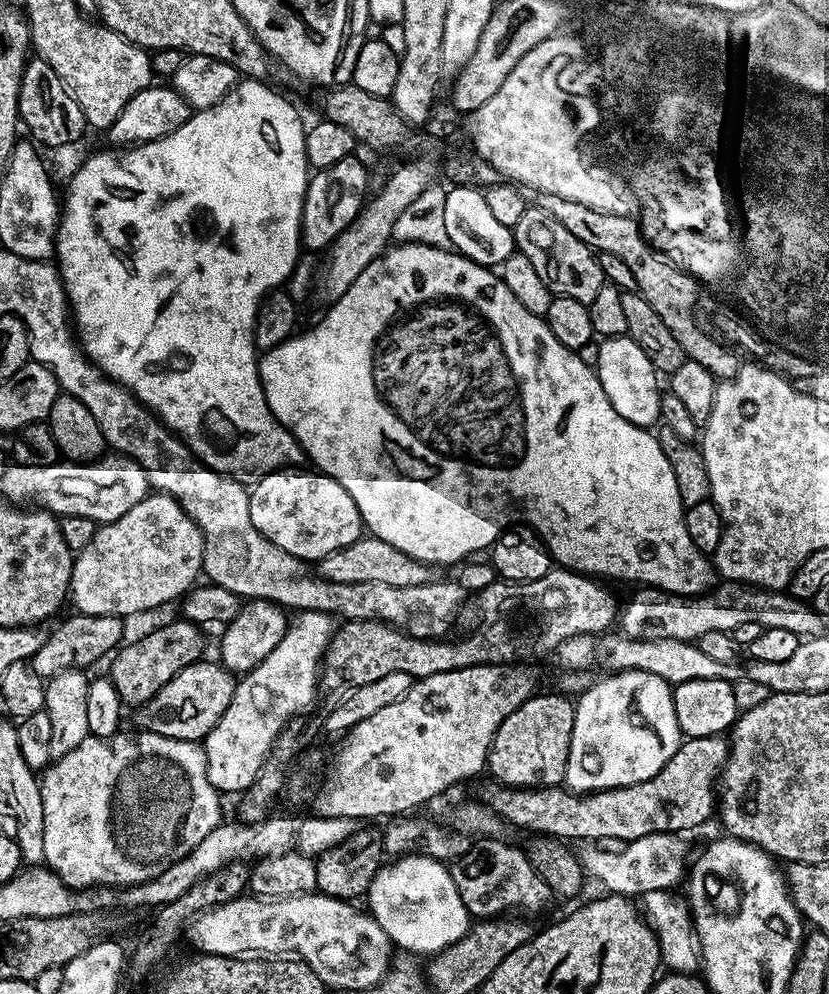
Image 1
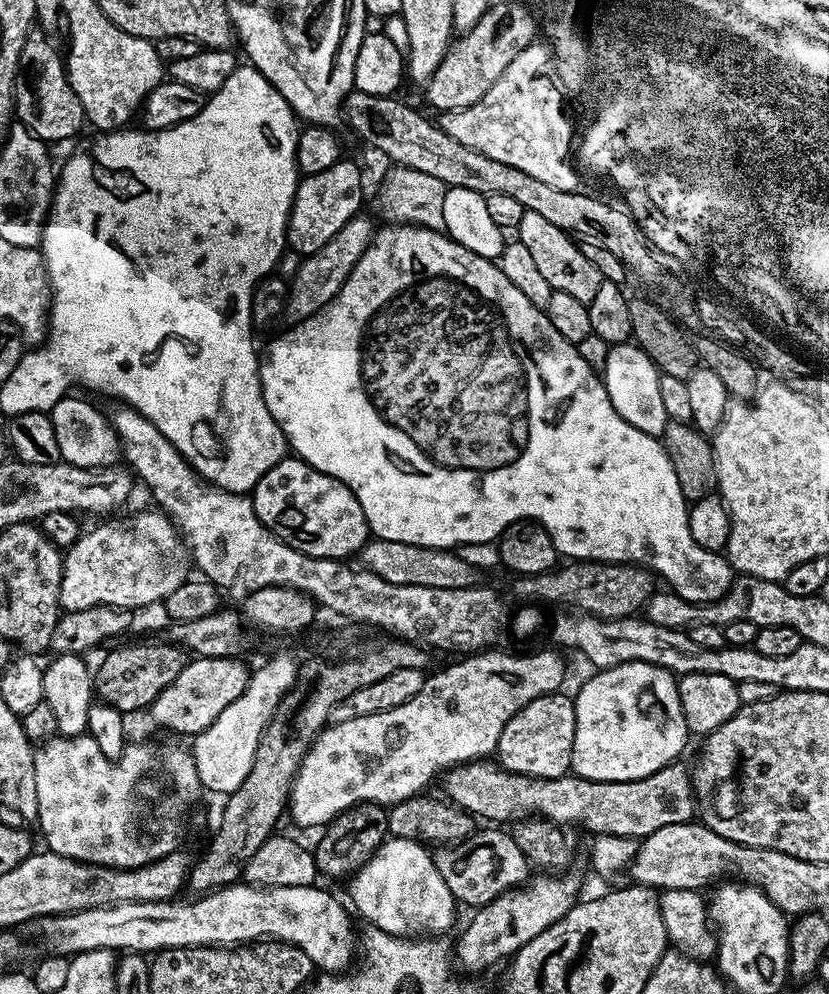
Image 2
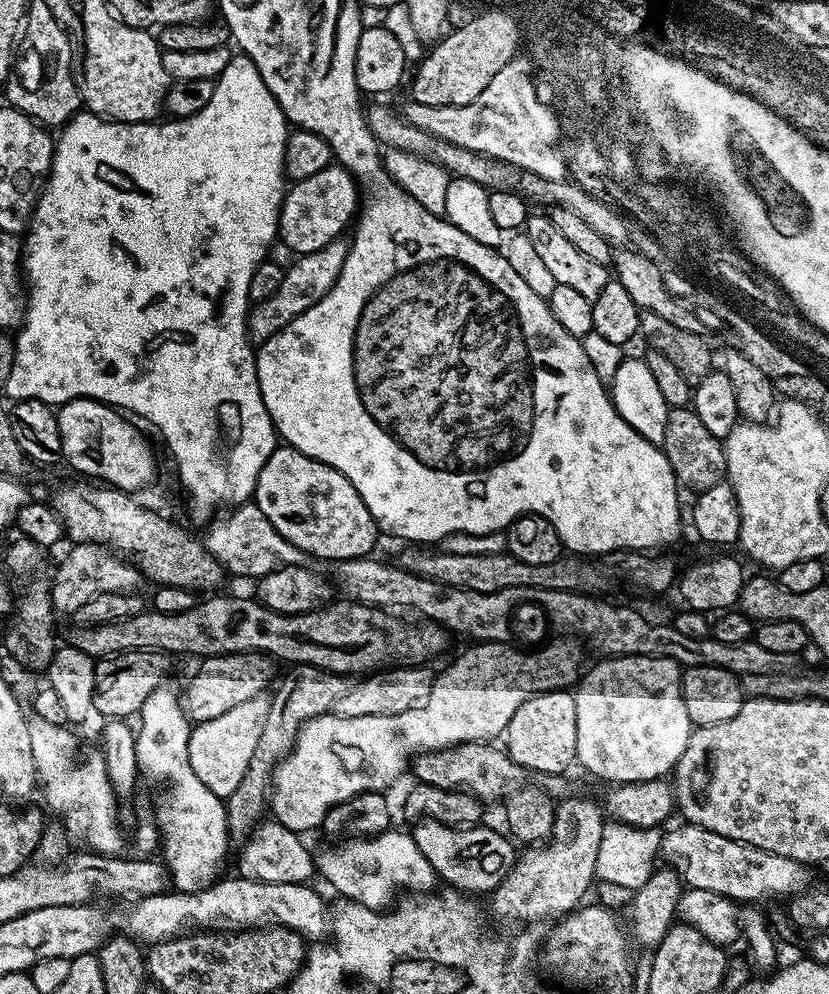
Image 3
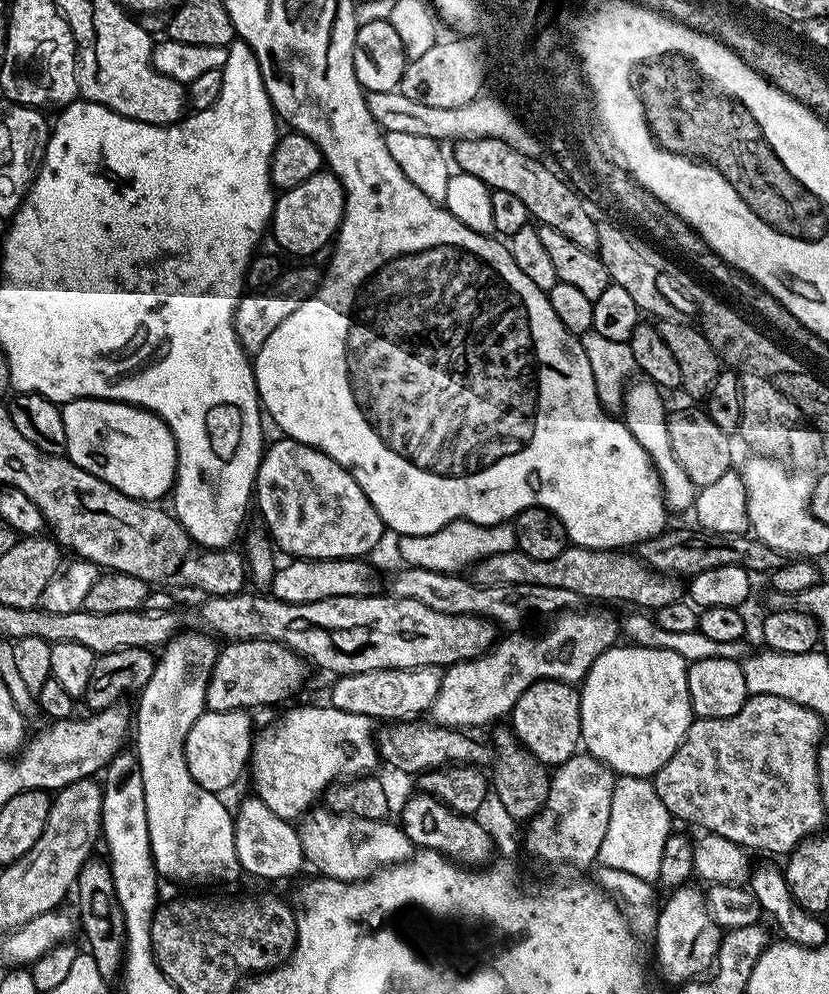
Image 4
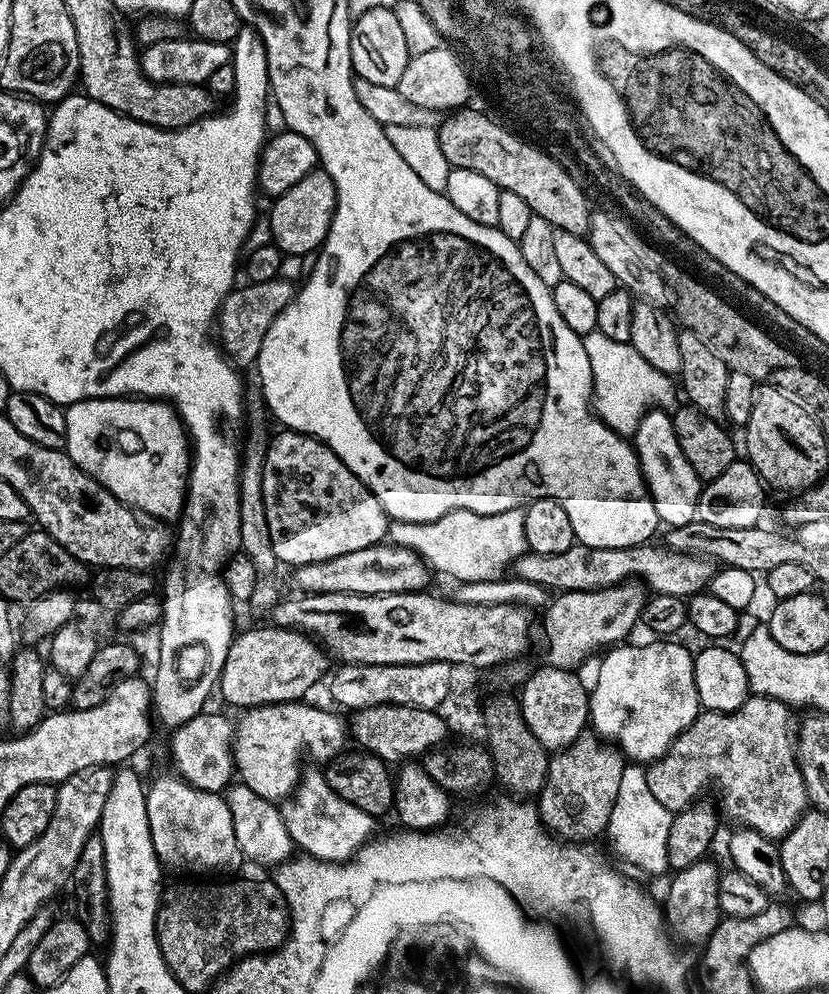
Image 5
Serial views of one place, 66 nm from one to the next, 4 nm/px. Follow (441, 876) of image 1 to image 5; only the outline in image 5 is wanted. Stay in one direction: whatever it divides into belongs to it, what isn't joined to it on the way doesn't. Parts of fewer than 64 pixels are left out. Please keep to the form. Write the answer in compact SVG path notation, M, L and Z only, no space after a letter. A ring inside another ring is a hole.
M319 767L316 768L310 769L309 772L307 769L301 775L294 795L283 801L282 811L286 830L293 845L299 851L301 848L305 852L301 853L313 861L349 861L369 842L373 835L371 832L378 824L377 817L366 814L366 810L358 810L358 806L338 798L338 794L330 790L323 771Z

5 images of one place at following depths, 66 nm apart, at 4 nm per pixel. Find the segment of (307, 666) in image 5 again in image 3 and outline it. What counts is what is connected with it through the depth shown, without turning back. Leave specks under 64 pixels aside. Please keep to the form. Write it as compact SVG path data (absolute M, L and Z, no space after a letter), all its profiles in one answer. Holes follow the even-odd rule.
M235 652L225 656L209 656L201 659L200 669L189 678L188 685L182 688L180 704L184 708L184 715L192 722L218 718L218 714L226 714L230 706L238 706L238 702L246 702L250 698L261 695L265 691L264 687L272 680L268 663L270 663L269 657L258 652Z

